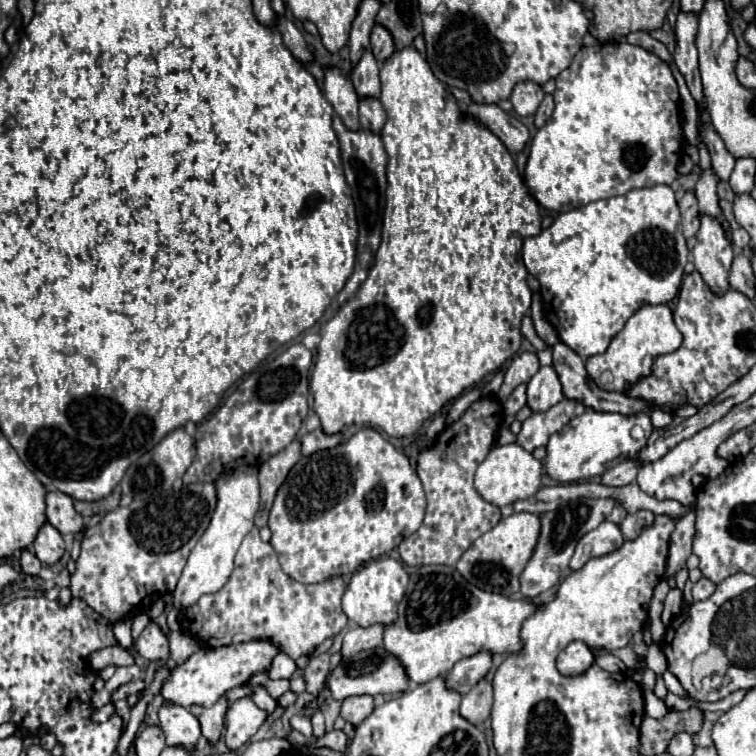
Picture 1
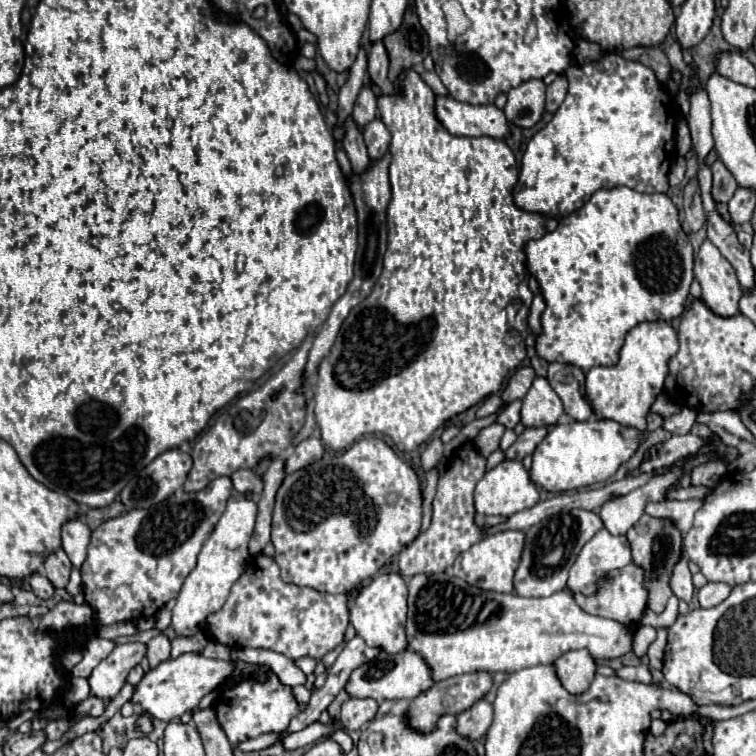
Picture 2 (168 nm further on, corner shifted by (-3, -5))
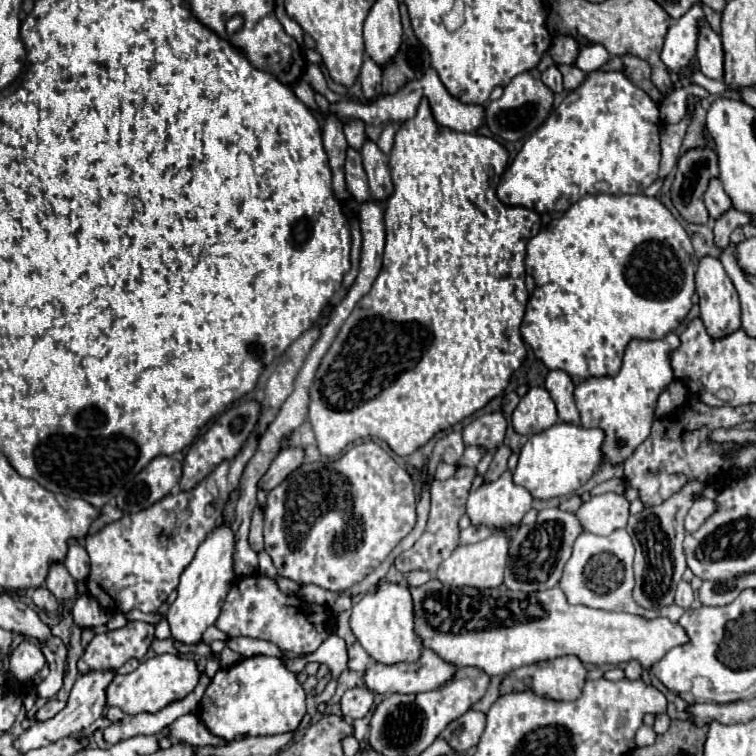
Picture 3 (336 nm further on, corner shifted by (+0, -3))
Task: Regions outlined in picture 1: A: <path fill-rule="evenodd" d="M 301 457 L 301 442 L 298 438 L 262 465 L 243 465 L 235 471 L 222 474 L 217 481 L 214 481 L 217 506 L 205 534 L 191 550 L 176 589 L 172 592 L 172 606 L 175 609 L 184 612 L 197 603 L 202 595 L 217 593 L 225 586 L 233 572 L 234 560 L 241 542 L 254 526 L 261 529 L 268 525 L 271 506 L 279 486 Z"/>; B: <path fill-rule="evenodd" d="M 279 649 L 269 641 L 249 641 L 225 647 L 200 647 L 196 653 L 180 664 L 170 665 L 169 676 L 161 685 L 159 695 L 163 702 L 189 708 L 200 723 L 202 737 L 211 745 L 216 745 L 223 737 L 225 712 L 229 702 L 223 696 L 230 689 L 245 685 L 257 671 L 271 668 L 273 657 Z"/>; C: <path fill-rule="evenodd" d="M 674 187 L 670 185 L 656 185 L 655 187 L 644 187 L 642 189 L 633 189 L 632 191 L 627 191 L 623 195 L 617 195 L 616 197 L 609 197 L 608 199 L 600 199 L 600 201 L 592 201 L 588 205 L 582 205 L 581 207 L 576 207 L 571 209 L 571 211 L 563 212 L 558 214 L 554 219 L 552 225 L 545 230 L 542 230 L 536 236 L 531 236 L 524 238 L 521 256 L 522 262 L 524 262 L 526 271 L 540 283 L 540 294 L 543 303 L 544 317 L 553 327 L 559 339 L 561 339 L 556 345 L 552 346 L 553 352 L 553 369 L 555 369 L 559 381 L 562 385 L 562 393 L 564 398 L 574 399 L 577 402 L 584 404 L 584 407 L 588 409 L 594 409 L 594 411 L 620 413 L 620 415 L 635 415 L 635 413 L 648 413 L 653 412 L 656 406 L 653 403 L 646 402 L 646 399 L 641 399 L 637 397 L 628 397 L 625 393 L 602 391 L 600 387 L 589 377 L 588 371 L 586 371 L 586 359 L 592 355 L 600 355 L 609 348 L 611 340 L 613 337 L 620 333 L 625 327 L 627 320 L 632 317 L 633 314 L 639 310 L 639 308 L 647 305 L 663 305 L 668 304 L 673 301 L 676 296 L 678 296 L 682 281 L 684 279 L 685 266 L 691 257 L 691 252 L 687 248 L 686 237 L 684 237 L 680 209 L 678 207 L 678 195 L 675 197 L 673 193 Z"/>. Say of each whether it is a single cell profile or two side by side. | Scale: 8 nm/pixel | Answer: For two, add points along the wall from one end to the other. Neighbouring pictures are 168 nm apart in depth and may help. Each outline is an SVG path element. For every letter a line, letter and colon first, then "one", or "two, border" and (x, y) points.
A: two, border (258, 466), (259, 508), (254, 516), (254, 525)
B: two, border (222, 697), (211, 706), (192, 704), (188, 707)
C: two, border (560, 341), (574, 350), (584, 361)

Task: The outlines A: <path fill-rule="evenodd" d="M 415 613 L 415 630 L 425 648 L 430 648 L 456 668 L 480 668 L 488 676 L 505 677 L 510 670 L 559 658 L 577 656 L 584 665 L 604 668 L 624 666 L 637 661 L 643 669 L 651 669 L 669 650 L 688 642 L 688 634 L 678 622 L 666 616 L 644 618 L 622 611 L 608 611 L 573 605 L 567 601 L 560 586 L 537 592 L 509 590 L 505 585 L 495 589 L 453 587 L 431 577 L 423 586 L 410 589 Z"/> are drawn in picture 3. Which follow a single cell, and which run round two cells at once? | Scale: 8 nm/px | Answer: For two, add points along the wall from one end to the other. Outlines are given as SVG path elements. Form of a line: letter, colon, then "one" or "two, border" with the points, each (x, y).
A: one

